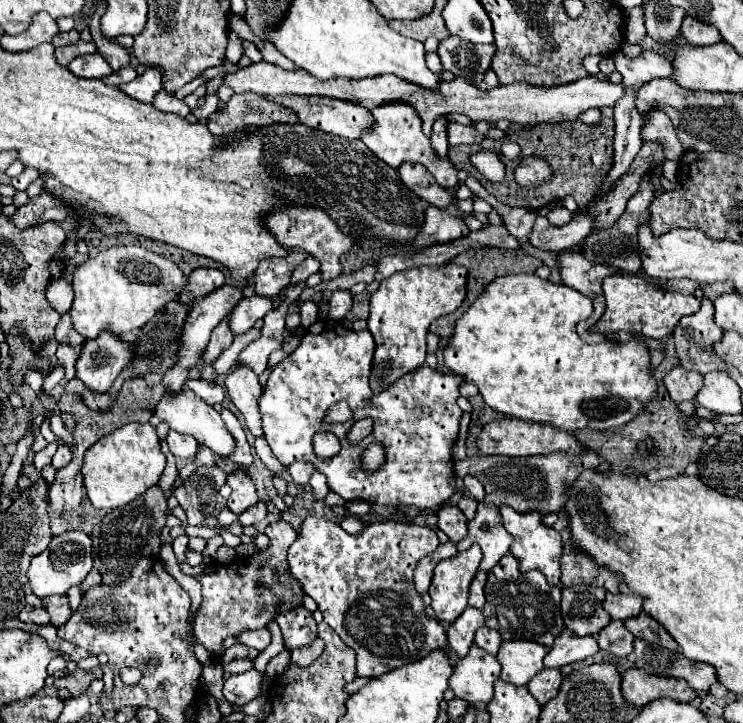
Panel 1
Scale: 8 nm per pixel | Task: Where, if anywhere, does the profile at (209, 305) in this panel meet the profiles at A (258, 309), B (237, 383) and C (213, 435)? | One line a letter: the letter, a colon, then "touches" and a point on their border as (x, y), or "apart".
A: touches (235, 305)
B: apart
C: touches (176, 392)

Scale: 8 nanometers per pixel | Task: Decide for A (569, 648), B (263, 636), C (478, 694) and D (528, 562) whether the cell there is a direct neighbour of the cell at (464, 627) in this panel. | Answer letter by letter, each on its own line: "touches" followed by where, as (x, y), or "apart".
A: apart
B: apart
C: touches (467, 653)
D: apart

